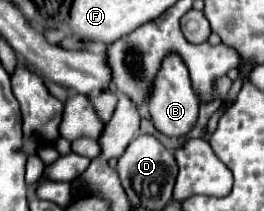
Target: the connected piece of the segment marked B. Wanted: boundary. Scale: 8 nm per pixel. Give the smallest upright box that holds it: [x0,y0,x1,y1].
[146,55,198,137]

